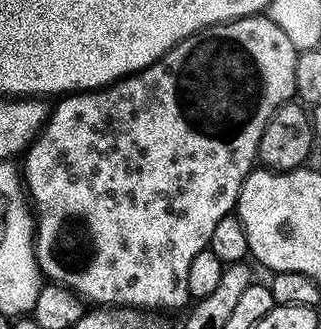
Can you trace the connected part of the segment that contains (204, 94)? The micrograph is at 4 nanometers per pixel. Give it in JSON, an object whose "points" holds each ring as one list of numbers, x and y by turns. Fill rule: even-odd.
{"points":[[239,17,236,21,212,25,202,30,198,36,187,37,177,43,177,47,173,47,161,59,157,59,157,63,145,67,140,73,130,73,128,77,122,77,106,89,89,89,63,95,54,102,56,105,50,110,47,124,27,146,22,158,24,161,21,161,21,176,35,218,35,258,39,272,48,282,63,285,78,294,84,302,95,301,91,303,99,307,117,305,164,311,163,309,182,310,188,304,189,267,193,264,193,259,210,246,217,223,232,216,233,210,238,206,239,192,252,169,256,168,261,135,273,111,295,97,300,50,284,37,260,39,251,33,251,24,252,18],[55,261,63,269,55,269]]}

